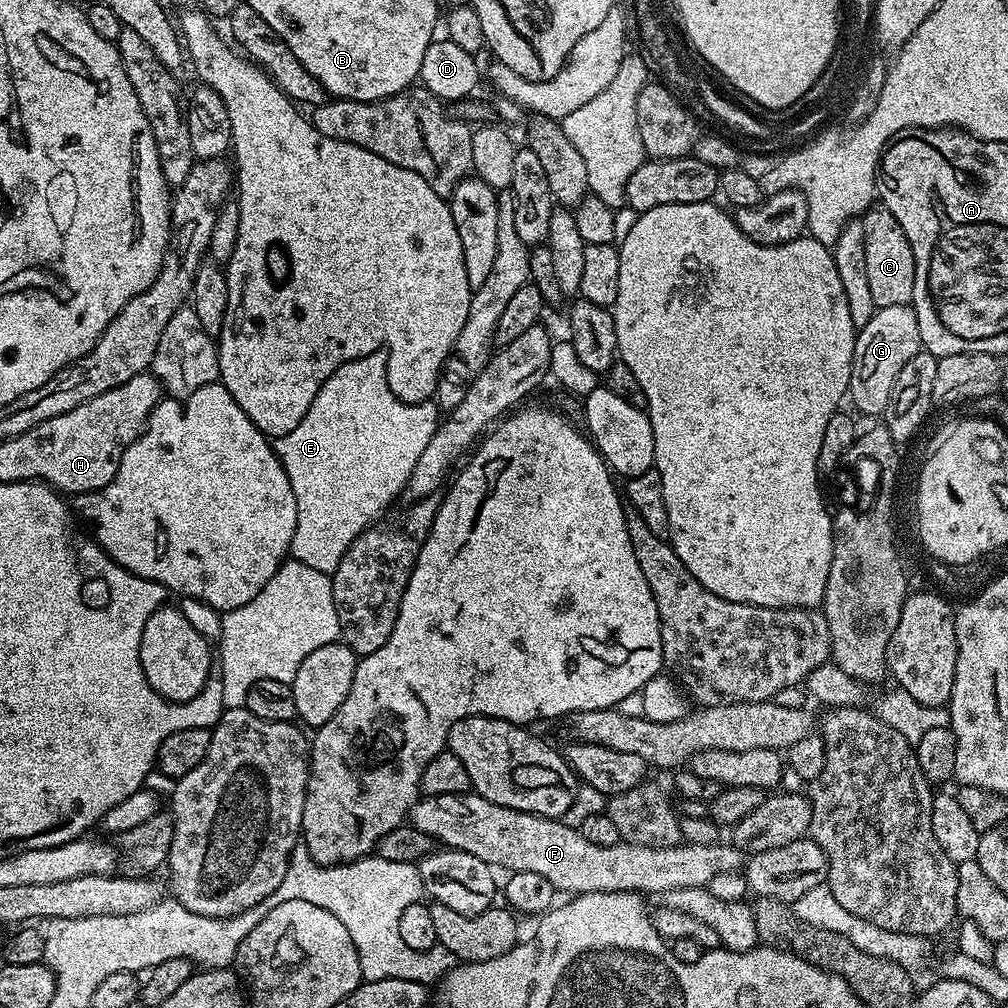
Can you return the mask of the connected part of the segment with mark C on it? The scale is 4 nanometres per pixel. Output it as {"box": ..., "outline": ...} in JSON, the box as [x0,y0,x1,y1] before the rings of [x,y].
{"box":[862,206,914,308],"outline":[[[873,206],[862,217],[865,228],[867,281],[877,308],[911,304],[914,294],[914,250],[898,226],[898,218],[883,206]]]}

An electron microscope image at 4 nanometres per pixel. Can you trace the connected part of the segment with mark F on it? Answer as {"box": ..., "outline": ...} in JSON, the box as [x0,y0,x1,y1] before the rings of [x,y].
{"box":[410,790,746,894],"outline":[[[471,790],[458,794],[424,796],[412,808],[410,824],[443,847],[474,854],[474,858],[482,858],[482,862],[497,869],[505,868],[505,873],[530,870],[549,880],[560,894],[659,894],[666,890],[682,890],[686,886],[703,888],[718,874],[740,872],[746,864],[745,853],[728,842],[710,846],[681,842],[673,848],[623,842],[614,846],[594,846],[594,842],[586,842],[586,838],[582,838],[579,827],[565,824],[563,819],[510,810]]]}

